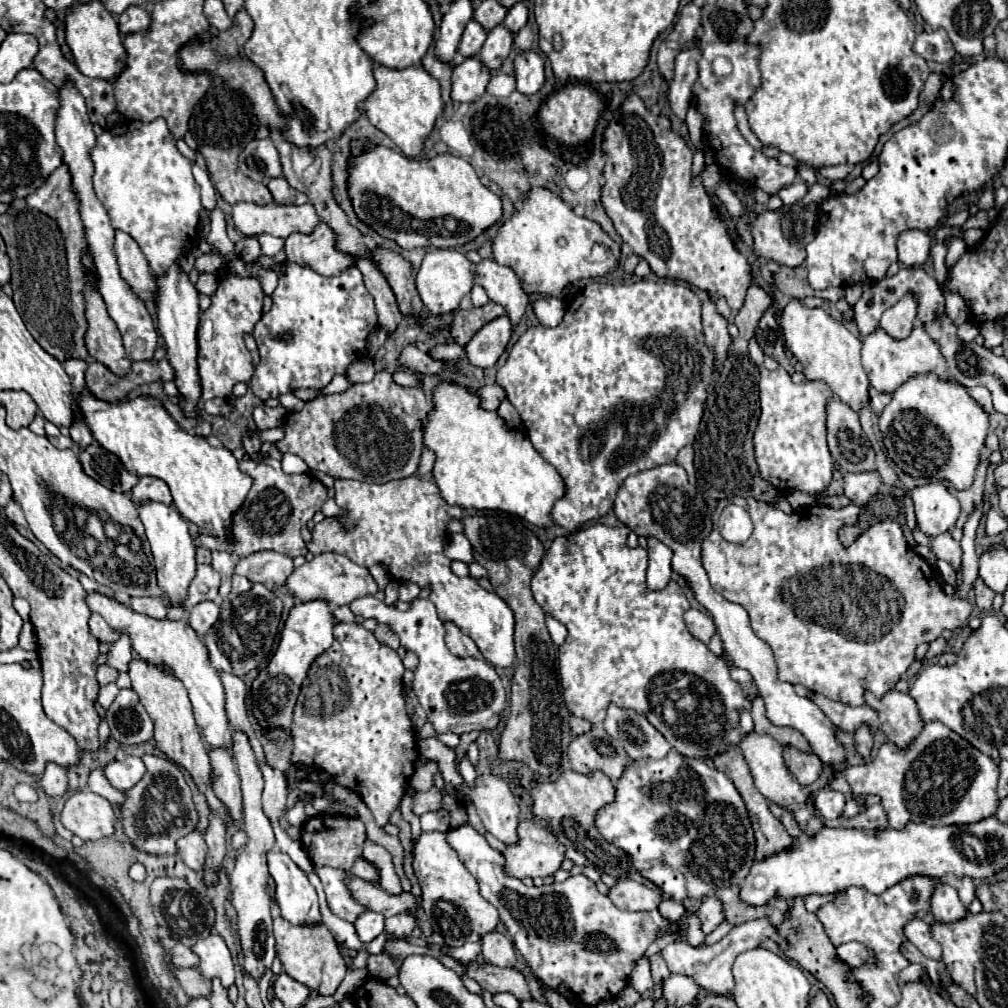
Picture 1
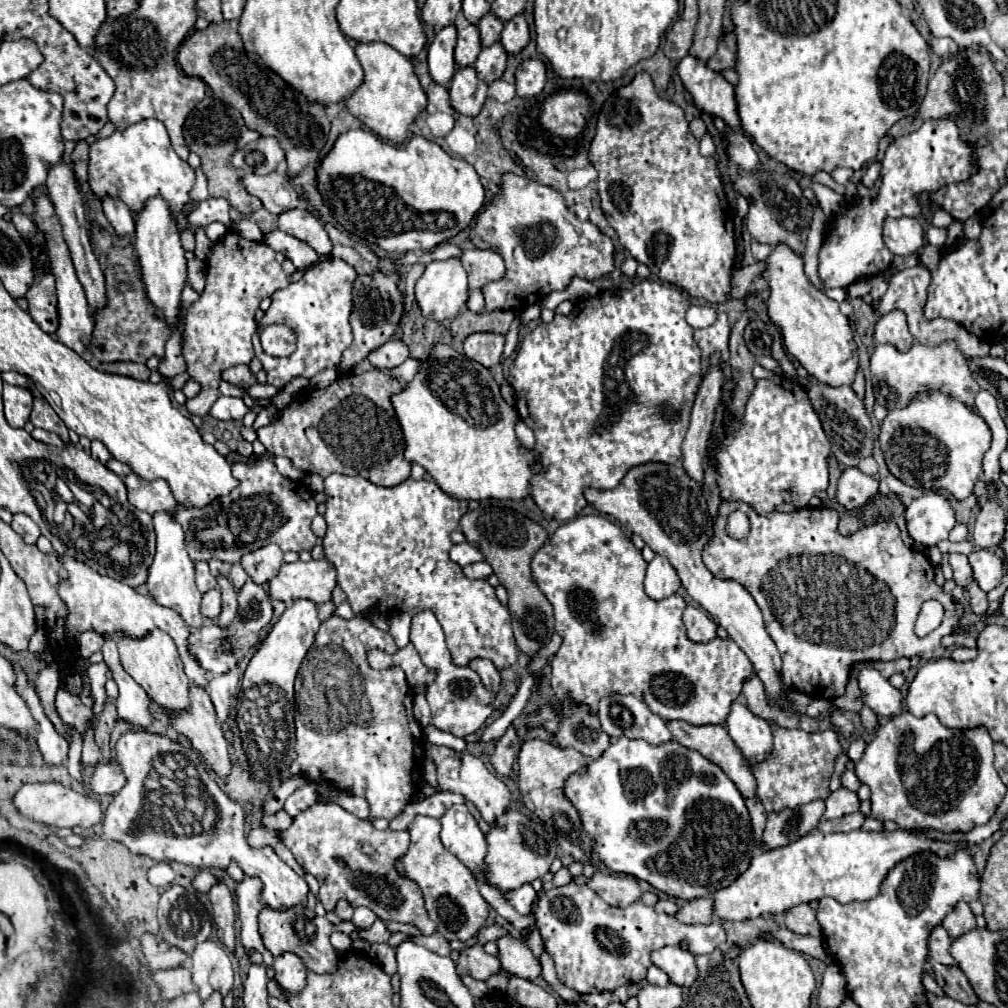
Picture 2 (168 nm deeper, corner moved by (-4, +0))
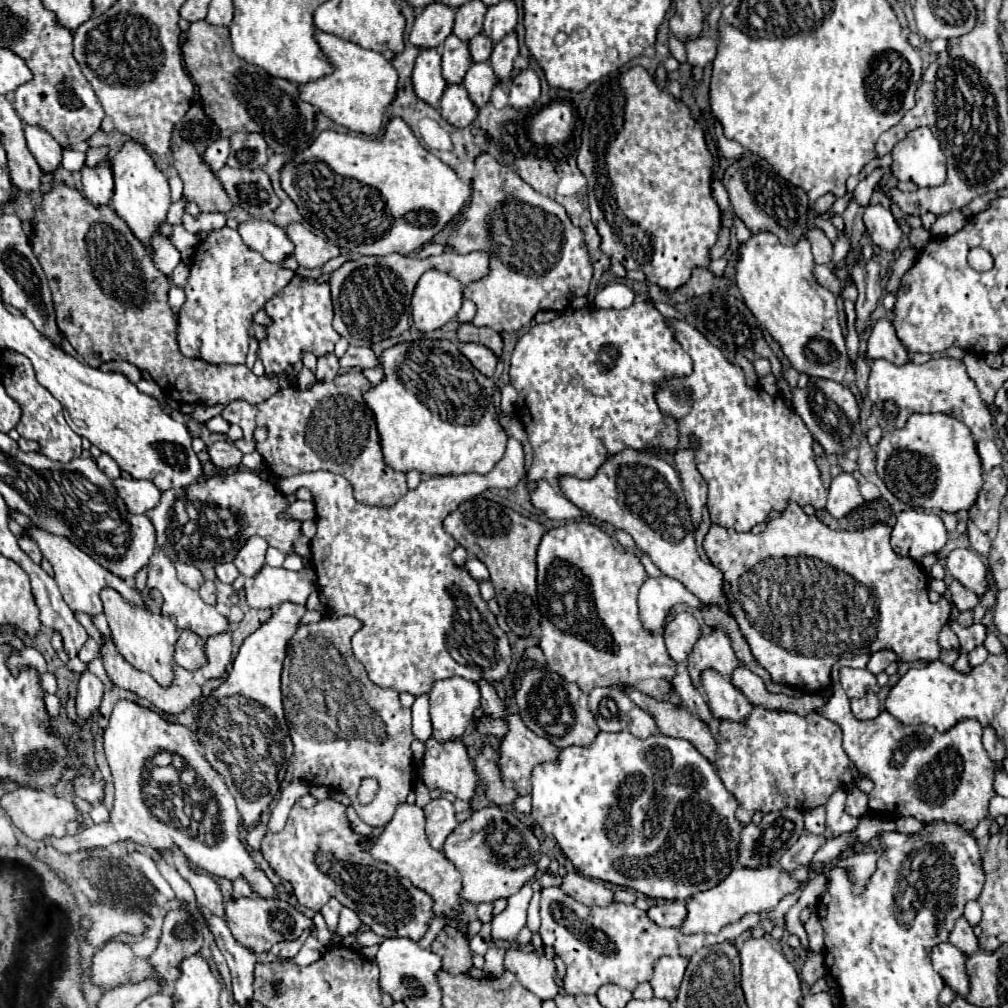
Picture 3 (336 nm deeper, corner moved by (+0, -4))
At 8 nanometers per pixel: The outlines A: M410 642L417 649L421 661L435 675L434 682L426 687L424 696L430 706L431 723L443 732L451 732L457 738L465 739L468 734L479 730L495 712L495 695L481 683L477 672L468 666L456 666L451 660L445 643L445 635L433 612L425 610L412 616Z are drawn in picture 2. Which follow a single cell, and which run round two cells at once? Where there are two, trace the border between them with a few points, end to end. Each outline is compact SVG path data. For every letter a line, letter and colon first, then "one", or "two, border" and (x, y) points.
A: one

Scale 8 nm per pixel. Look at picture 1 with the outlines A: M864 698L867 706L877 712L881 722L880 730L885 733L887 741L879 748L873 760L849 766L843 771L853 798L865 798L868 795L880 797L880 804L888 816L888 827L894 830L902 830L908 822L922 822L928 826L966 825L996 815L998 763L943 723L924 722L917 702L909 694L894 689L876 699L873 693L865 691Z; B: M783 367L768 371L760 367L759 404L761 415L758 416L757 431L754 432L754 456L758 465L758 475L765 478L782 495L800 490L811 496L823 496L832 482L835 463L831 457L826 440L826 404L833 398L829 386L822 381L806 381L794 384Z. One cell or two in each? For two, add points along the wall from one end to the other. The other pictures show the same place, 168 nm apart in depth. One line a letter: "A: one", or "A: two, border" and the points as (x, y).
A: two, border (926, 722), (922, 730), (904, 748), (898, 747), (892, 742), (886, 742)
B: one

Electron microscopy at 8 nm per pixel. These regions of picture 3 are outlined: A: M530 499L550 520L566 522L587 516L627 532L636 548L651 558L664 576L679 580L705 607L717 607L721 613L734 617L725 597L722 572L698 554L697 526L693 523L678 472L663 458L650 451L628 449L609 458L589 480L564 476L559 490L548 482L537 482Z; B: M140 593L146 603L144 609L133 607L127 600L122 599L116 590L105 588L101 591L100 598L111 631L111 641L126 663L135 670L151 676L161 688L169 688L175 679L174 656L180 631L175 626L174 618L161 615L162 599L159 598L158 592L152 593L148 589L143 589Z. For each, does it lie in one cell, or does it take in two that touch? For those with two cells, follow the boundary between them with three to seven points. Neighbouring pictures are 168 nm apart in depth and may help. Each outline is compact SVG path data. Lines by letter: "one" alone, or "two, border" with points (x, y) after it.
A: two, border (558, 490), (572, 502), (585, 515)
B: one

